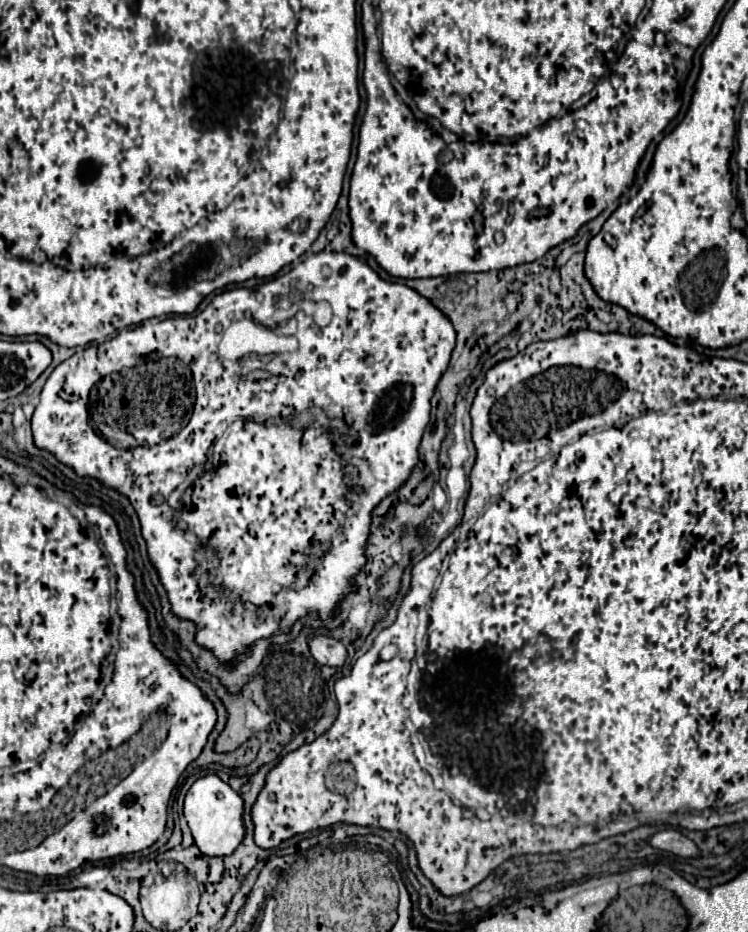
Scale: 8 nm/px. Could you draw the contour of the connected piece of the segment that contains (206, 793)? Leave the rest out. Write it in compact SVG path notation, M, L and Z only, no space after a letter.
M217 775L197 779L185 795L185 819L193 833L195 845L209 857L231 855L245 835L243 827L243 799Z

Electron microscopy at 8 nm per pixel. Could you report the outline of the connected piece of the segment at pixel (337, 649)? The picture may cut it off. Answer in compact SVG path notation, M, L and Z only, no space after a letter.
M313 635L307 639L311 655L315 657L315 661L319 665L331 665L331 667L339 667L343 665L347 651L343 647L343 643L339 643L337 639L329 637L329 635Z

